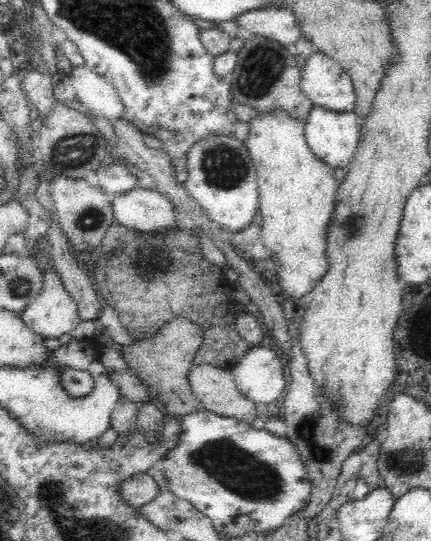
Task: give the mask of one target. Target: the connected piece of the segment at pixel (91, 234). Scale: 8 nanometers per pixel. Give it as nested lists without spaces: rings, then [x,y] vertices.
[[[52,177],[51,196],[61,229],[67,234],[70,245],[74,245],[76,251],[91,253],[101,243],[102,238],[109,231],[109,227],[117,223],[112,210],[113,197],[105,194],[101,187],[89,187],[81,179]]]

